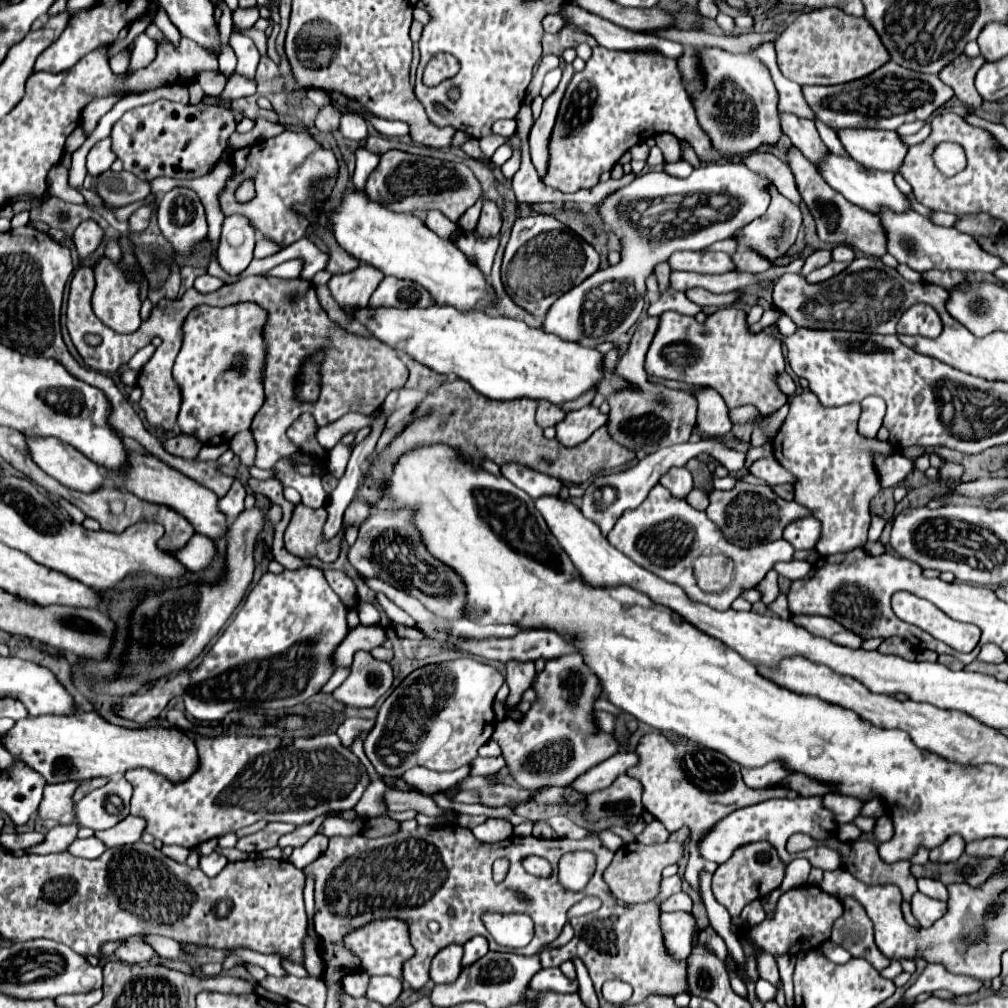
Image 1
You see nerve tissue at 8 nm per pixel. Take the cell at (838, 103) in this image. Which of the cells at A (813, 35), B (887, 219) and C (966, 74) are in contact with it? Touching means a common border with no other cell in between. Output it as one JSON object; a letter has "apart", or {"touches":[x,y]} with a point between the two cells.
{"A":{"touches":[849,81]},"B":"apart","C":{"touches":[945,84]}}

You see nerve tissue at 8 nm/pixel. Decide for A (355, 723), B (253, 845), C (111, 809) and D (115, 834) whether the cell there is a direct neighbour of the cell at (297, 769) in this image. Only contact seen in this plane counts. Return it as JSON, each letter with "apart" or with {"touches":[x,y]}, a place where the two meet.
{"A":{"touches":[340,740]},"B":{"touches":[282,822]},"C":{"touches":[131,793]},"D":{"touches":[141,818]}}

